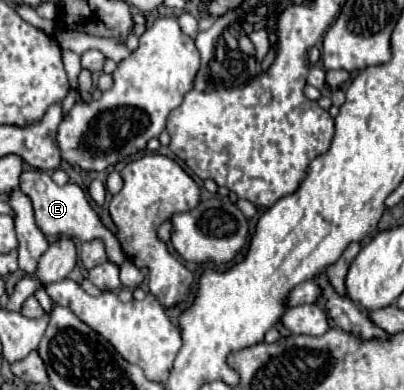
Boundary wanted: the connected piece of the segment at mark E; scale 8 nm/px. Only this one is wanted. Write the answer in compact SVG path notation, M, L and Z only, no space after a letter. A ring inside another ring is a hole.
M28 169L22 173L20 177L20 189L32 199L32 205L34 205L34 215L36 215L36 225L38 229L44 233L44 235L64 235L64 237L70 237L70 239L78 239L78 241L94 241L94 239L100 239L106 247L106 255L108 255L108 261L116 263L116 265L122 265L128 257L118 241L118 237L108 229L104 227L100 215L92 209L86 193L74 185L74 183L66 183L62 187L58 187L50 173L48 171L40 171L40 169Z

